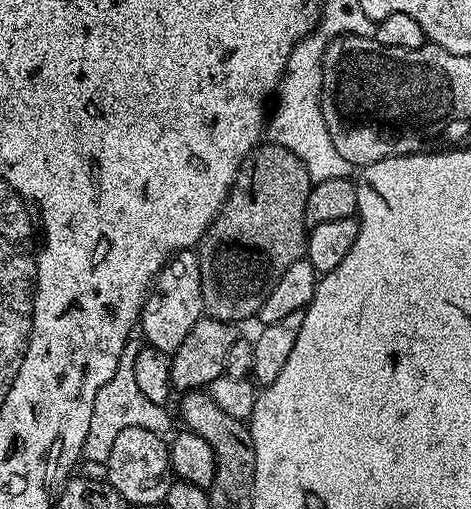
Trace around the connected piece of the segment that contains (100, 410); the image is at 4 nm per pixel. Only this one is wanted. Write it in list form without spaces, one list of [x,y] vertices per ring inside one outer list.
[[[133,336],[127,340],[121,358],[118,359],[117,370],[98,390],[83,447],[82,459],[85,462],[87,460],[99,465],[105,464],[109,458],[109,451],[113,448],[113,441],[122,430],[131,428],[153,430],[162,436],[166,435],[167,431],[168,433],[172,431],[168,409],[164,405],[149,401],[149,398],[138,389],[137,382],[134,380],[134,363],[137,362],[137,356],[144,347],[144,341],[140,337]]]

